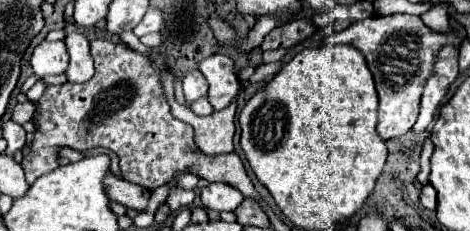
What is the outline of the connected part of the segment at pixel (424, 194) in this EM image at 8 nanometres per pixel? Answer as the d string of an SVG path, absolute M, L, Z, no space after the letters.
M425 184L419 192L419 202L427 210L435 210L435 188L431 184Z

